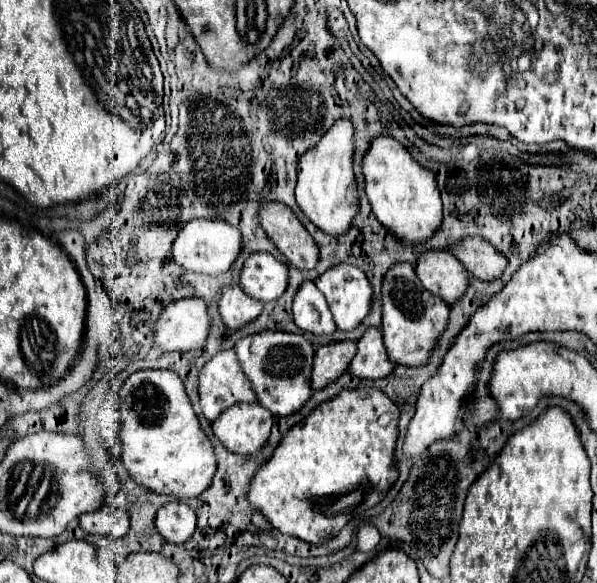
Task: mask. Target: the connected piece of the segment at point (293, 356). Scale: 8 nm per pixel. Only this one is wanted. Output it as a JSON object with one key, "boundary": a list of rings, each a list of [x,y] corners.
{"boundary":[[[265,331],[249,335],[235,345],[241,367],[251,379],[253,389],[259,397],[259,403],[267,407],[273,415],[291,415],[297,413],[313,395],[311,389],[311,369],[315,359],[315,347],[303,335],[283,333],[283,331]]]}

